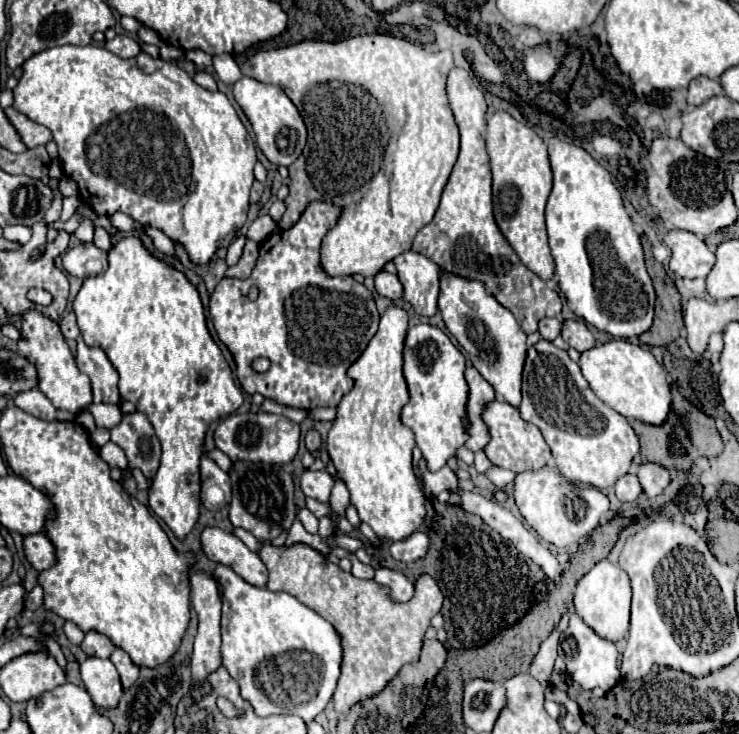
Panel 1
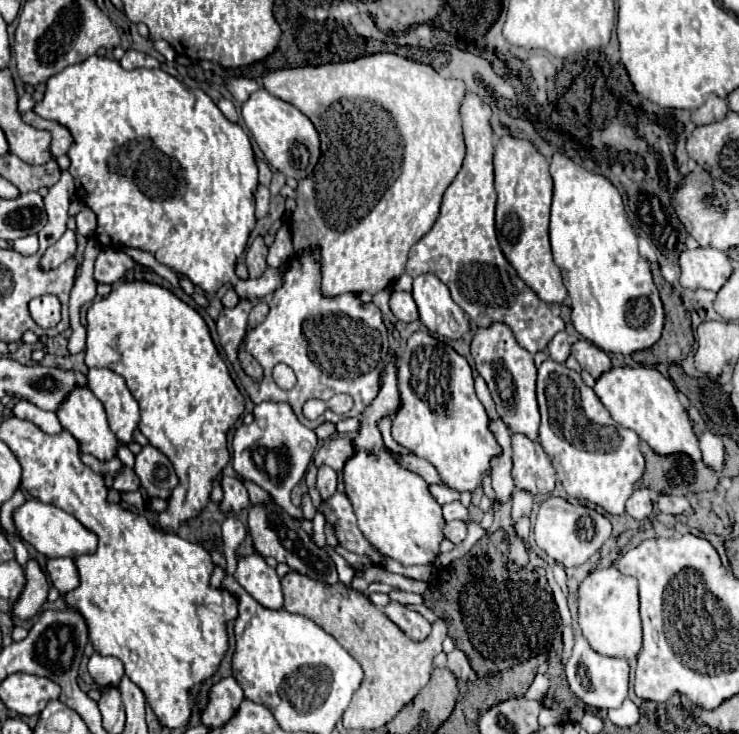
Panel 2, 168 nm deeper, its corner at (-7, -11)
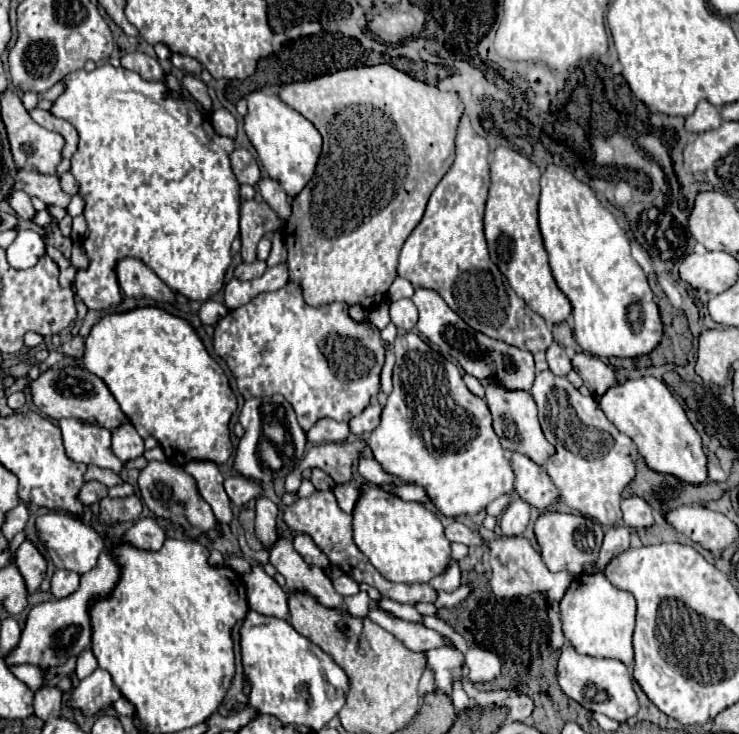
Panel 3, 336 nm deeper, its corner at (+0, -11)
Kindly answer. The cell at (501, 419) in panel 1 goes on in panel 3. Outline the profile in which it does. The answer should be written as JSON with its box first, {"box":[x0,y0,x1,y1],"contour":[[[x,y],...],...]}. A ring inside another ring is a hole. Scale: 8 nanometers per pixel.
{"box":[512,453,558,511],"contour":[[[514,453],[512,469],[516,475],[516,493],[532,507],[546,511],[558,499],[558,489],[554,487],[548,473],[536,465],[532,459]]]}

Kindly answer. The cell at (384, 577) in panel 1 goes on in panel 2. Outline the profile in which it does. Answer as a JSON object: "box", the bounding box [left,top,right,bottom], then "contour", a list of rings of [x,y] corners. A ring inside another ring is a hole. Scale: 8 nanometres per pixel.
{"box":[383,601,431,641],"contour":[[[391,601],[387,607],[383,607],[383,611],[413,641],[425,639],[429,635],[429,631],[431,631],[431,623],[421,613],[417,613],[413,609],[407,609],[399,601]]]}

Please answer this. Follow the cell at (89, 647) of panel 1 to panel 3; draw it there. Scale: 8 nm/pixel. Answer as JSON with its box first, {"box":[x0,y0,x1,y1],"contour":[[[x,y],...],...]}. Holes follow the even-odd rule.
{"box":[68,669,120,717],"contour":[[[96,669],[70,693],[68,707],[78,709],[82,715],[90,717],[104,711],[106,707],[112,707],[118,697],[120,695],[112,683],[110,673],[104,669]]]}

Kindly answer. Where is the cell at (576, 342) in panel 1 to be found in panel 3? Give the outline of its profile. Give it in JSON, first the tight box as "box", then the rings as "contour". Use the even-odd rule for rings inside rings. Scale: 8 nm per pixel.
{"box":[572,353,618,397],"contour":[[[576,353],[572,359],[572,365],[574,365],[574,371],[582,377],[588,391],[594,393],[594,397],[604,395],[604,391],[608,391],[608,387],[614,387],[618,383],[614,369],[610,365],[602,363],[594,355]]]}

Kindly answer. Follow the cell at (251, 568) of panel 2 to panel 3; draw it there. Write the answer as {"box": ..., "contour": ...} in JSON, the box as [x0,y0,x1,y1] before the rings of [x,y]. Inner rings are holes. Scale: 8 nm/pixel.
{"box":[244,565,288,619],"contour":[[[260,565],[252,567],[252,573],[244,575],[246,591],[248,591],[248,605],[262,615],[288,619],[288,595],[286,591],[270,577]]]}

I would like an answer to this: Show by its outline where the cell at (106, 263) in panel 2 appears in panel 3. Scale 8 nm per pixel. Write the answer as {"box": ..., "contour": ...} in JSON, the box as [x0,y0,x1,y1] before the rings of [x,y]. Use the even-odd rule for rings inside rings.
{"box":[116,257,176,303],"contour":[[[132,257],[122,259],[116,265],[116,271],[118,271],[120,287],[126,297],[134,297],[134,299],[148,297],[148,299],[162,301],[162,303],[176,301],[168,285],[154,271],[150,271],[140,259],[132,259]]]}

